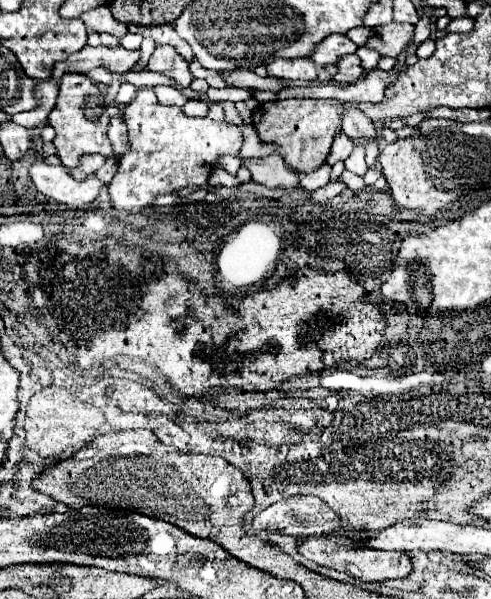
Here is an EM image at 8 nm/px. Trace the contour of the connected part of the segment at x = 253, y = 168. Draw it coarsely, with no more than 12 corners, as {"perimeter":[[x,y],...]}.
{"perimeter":[[281,154],[241,158],[253,180],[267,188],[299,184]]}

